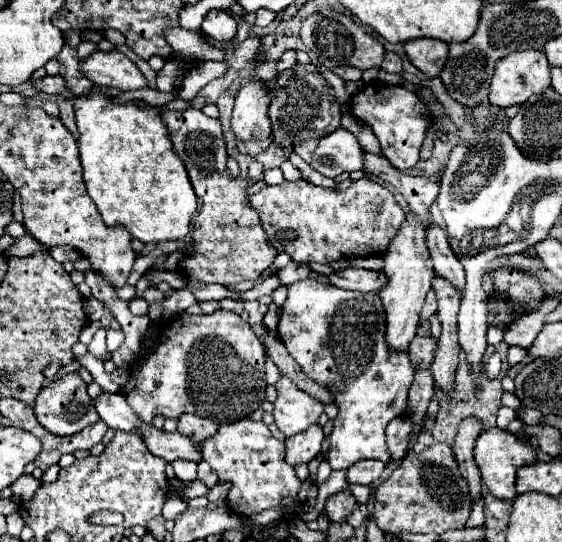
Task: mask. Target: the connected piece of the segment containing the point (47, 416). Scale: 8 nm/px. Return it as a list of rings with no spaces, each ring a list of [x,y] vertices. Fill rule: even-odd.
[[[79,373],[61,375],[51,385],[43,387],[37,395],[33,409],[35,409],[37,421],[53,435],[73,435],[83,431],[87,425],[99,421],[97,411],[93,411],[93,399],[87,393],[87,383],[79,377]]]

